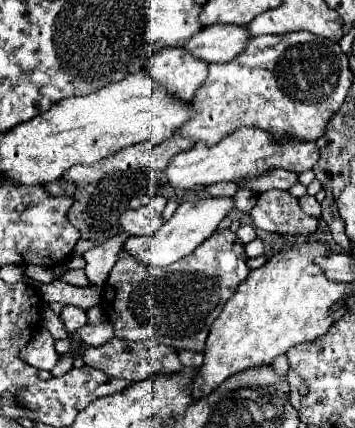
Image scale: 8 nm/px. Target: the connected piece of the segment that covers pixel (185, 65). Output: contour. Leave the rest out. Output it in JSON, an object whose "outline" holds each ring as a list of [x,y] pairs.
{"outline":[[[181,48],[161,50],[161,54],[155,54],[147,62],[147,70],[167,94],[181,102],[191,102],[193,94],[207,78],[207,64],[189,58]]]}

